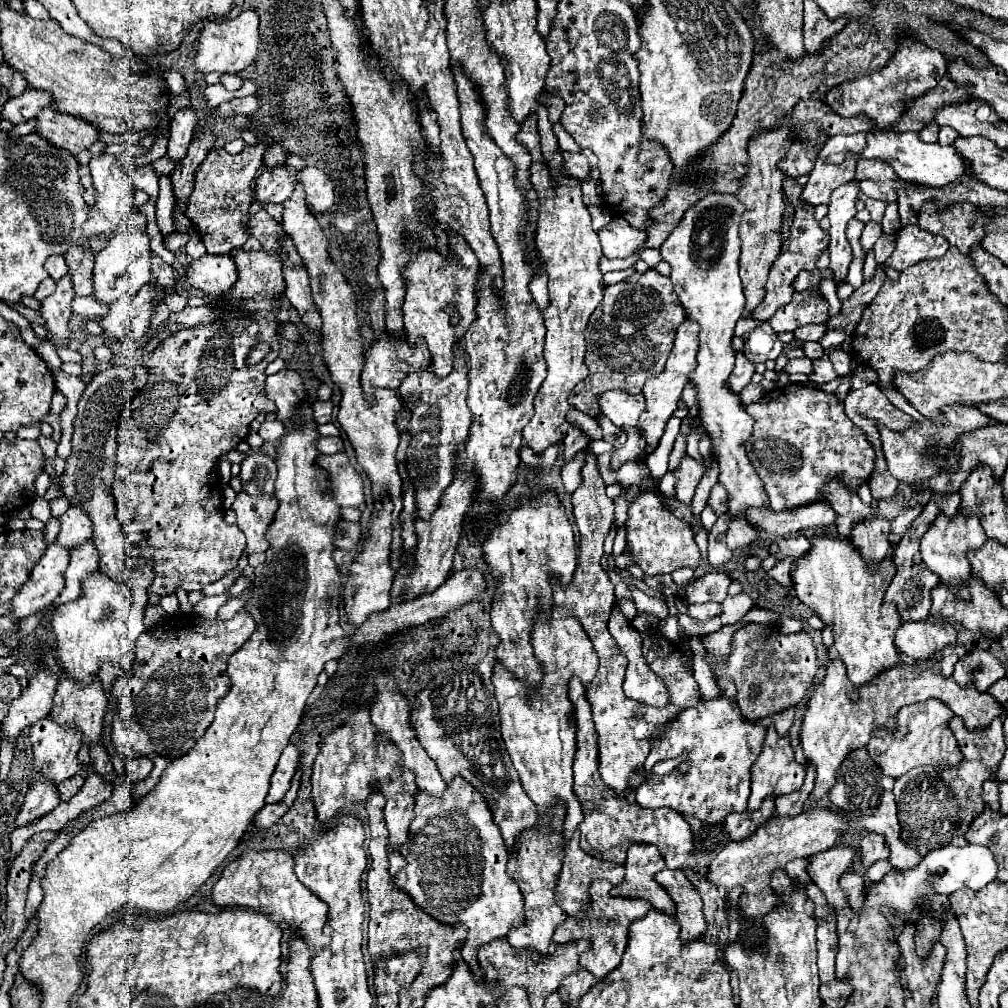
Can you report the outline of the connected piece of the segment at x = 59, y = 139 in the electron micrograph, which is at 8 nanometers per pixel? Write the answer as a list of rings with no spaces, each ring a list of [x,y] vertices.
[[[44,108],[36,116],[34,132],[52,142],[52,146],[68,150],[72,156],[78,156],[98,140],[98,130],[92,124],[68,114],[60,114],[52,108]]]

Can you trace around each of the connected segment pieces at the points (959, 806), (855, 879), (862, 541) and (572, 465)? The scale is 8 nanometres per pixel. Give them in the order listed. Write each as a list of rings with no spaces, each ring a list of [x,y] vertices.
[[[956,716],[950,722],[950,730],[958,736],[960,752],[964,760],[958,766],[920,766],[896,778],[894,796],[898,804],[898,818],[902,826],[902,838],[908,846],[916,848],[922,856],[964,838],[972,820],[984,810],[984,800],[980,804],[982,784],[992,778],[1000,758],[1004,756],[1004,720],[996,718],[986,730],[966,730],[962,720]]]
[[[848,872],[848,874],[842,876],[840,886],[842,886],[842,890],[848,892],[848,896],[850,896],[850,906],[852,906],[856,912],[860,912],[860,910],[862,910],[862,902],[860,902],[860,900],[862,900],[862,890],[864,890],[864,880],[862,880],[858,874]]]
[[[876,510],[876,518],[868,518],[868,522],[860,522],[860,526],[852,530],[852,542],[862,550],[866,558],[880,560],[892,546],[888,534],[890,522]]]
[[[584,450],[576,454],[576,458],[568,464],[564,464],[562,468],[562,480],[564,480],[564,488],[568,494],[572,494],[580,484],[582,484],[582,476],[580,476],[580,468],[582,468],[582,460],[584,458]]]

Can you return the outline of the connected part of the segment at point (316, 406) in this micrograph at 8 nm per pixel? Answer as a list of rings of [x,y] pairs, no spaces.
[[[316,400],[316,402],[312,404],[312,410],[314,410],[314,420],[316,420],[318,424],[330,422],[330,414],[332,414],[332,402],[330,402],[330,400],[328,400],[328,402]]]

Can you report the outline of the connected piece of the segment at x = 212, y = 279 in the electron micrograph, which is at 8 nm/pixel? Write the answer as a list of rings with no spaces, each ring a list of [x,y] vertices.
[[[206,254],[200,260],[192,260],[188,264],[184,280],[192,288],[198,288],[208,296],[218,298],[228,294],[228,290],[236,284],[236,264],[230,256]]]

